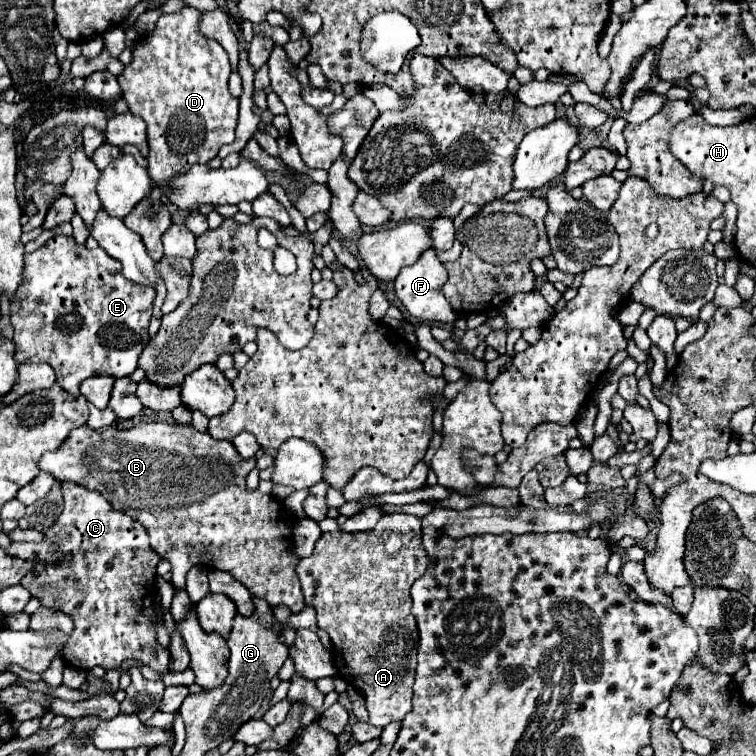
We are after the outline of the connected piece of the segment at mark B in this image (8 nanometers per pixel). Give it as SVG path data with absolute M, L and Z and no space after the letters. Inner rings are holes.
M144 422L128 430L110 426L100 432L84 424L74 430L58 450L46 452L38 464L40 470L50 472L60 482L76 482L86 490L100 492L114 510L138 520L150 536L152 550L172 564L170 572L176 592L184 590L186 572L194 564L204 564L230 572L270 606L284 604L292 614L304 608L304 594L296 574L300 558L296 556L292 540L294 520L276 498L254 498L256 490L248 490L246 476L256 466L256 458L242 458L230 440L216 440L210 438L208 432L202 434L192 426L168 422Z

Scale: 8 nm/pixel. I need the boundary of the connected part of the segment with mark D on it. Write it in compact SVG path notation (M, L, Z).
M184 8L178 14L160 16L156 28L142 36L132 50L132 62L118 76L122 98L128 102L132 114L142 116L148 124L148 172L154 184L168 194L170 182L186 174L194 164L212 160L220 146L234 142L234 130L238 124L238 98L228 92L228 76L232 72L226 50L216 42L208 40L198 32L200 10Z

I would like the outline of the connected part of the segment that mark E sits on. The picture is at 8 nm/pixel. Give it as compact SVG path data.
M58 234L46 246L26 254L26 284L22 284L22 300L10 304L16 362L46 362L56 372L56 382L70 394L80 396L80 382L96 376L130 376L142 350L146 348L148 324L152 318L152 300L156 292L152 288L134 284L122 276L118 260L106 256L102 248L88 250L76 244L72 236Z

